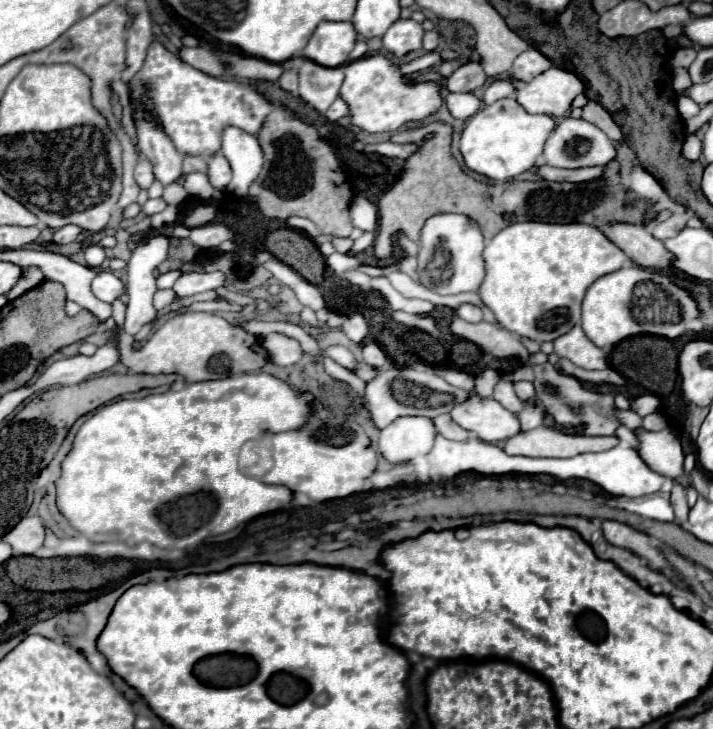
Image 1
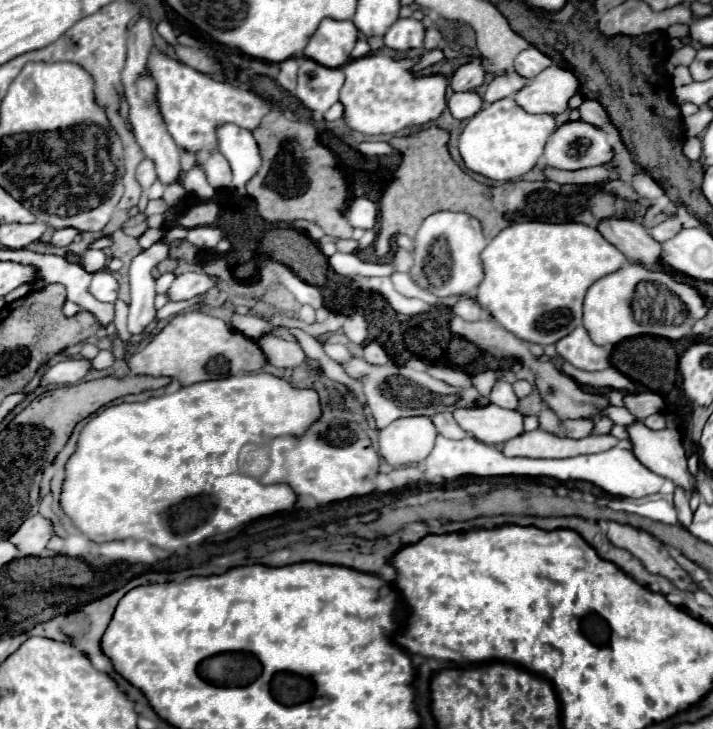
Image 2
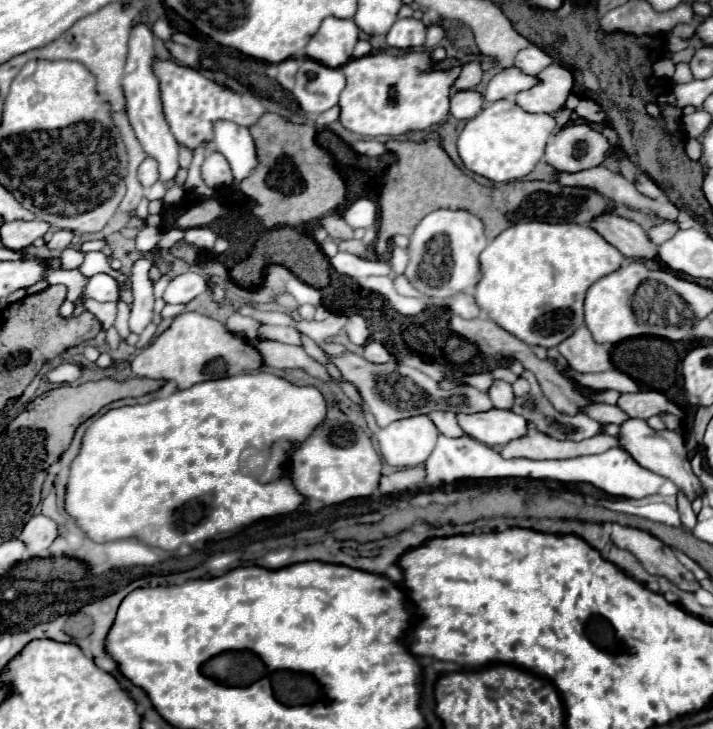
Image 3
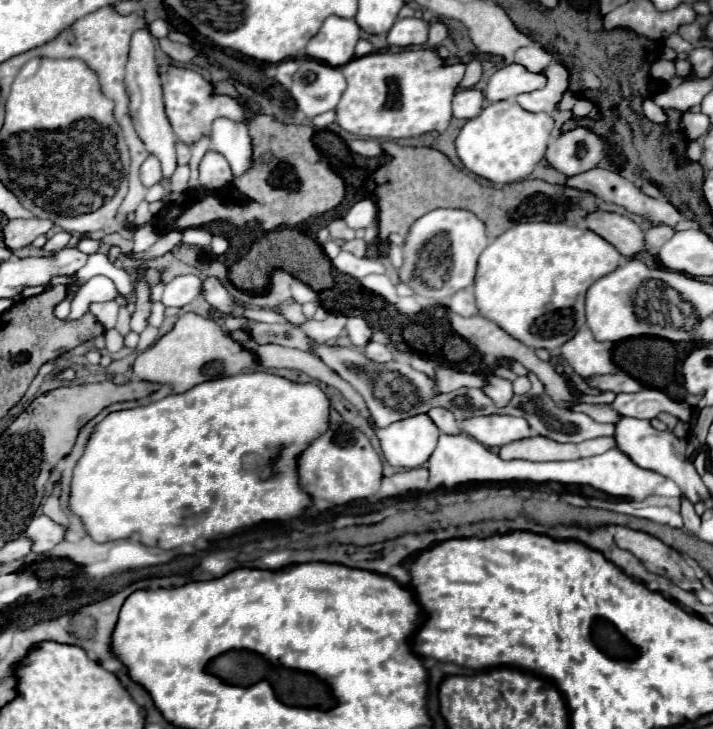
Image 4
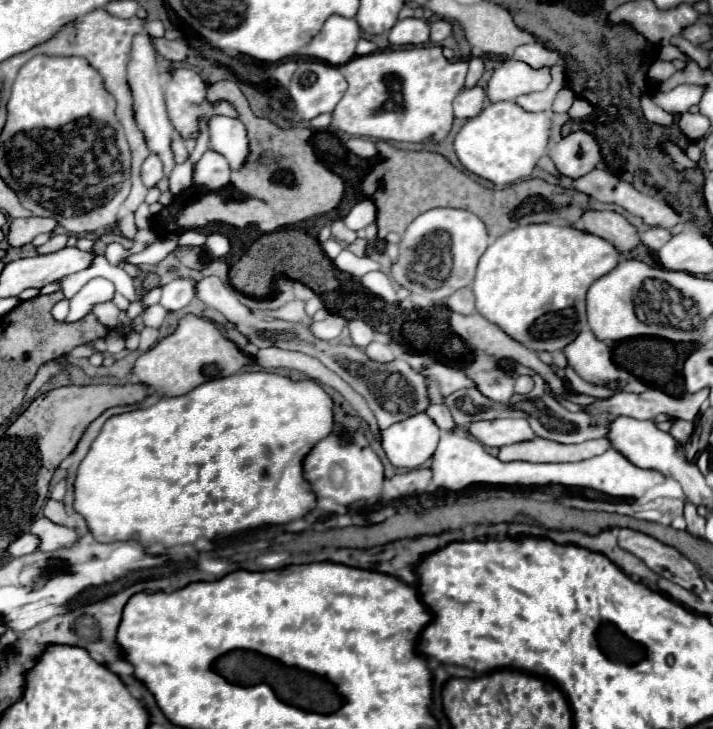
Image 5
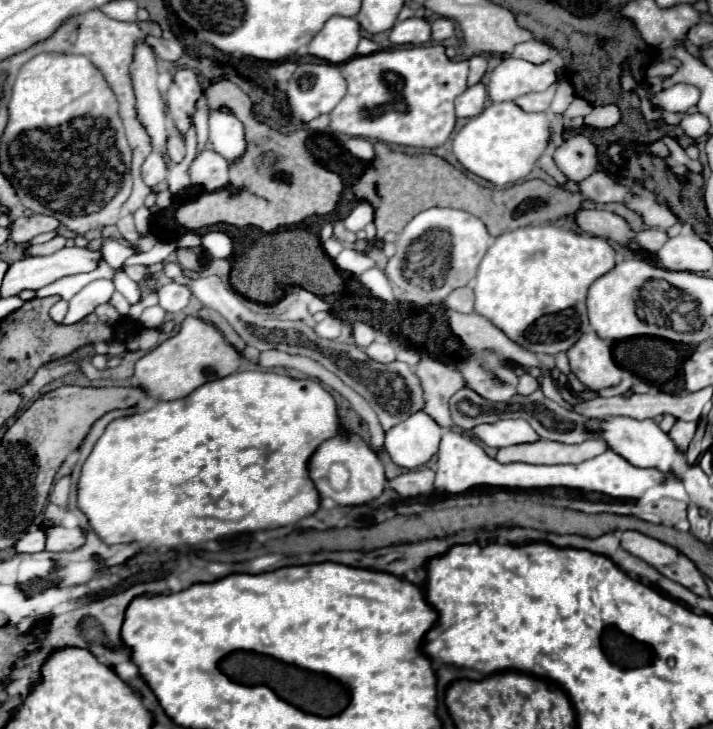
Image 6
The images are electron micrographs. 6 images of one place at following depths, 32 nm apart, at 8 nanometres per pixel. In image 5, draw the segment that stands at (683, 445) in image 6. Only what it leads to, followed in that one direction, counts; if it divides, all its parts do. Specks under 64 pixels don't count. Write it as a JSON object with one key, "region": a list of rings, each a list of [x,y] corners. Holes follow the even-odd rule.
{"region":[[[676,420],[674,426],[672,426],[672,430],[670,430],[670,434],[672,434],[672,438],[674,438],[680,446],[684,446],[684,444],[690,442],[690,438],[692,438],[692,434],[694,434],[694,422]]]}

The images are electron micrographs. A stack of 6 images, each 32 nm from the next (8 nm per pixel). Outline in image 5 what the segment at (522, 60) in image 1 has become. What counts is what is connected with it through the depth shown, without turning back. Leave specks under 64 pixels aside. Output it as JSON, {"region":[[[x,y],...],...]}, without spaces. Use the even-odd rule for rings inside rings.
{"region":[[[530,42],[530,44],[518,46],[516,52],[514,52],[514,58],[524,60],[526,64],[530,64],[534,68],[540,68],[544,64],[556,64],[558,54],[550,48],[546,48],[544,44],[540,44],[540,42]]]}

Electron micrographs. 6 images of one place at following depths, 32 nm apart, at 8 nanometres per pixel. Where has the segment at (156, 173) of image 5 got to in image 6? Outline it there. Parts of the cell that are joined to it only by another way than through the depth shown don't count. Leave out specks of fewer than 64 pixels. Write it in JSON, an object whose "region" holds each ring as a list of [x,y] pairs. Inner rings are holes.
{"region":[[[152,150],[150,156],[142,164],[142,178],[144,178],[144,182],[150,188],[154,188],[154,186],[158,186],[160,182],[166,180],[166,174],[168,174],[168,166],[166,166],[166,160],[164,160],[162,152],[160,150]]]}

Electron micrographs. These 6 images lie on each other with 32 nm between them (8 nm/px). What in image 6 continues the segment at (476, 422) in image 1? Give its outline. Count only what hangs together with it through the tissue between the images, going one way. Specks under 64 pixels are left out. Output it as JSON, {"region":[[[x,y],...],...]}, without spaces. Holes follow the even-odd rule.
{"region":[[[522,418],[500,420],[496,424],[480,424],[472,432],[478,436],[478,440],[492,448],[506,448],[514,444],[530,444],[540,440],[536,430]]]}

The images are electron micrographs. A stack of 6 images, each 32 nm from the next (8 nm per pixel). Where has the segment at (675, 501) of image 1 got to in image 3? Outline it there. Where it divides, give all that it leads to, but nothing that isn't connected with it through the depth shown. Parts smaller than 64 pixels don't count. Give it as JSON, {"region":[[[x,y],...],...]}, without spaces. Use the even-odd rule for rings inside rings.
{"region":[[[682,492],[678,494],[678,512],[680,512],[680,518],[682,518],[684,530],[692,532],[696,528],[696,514],[692,510],[692,502]]]}

